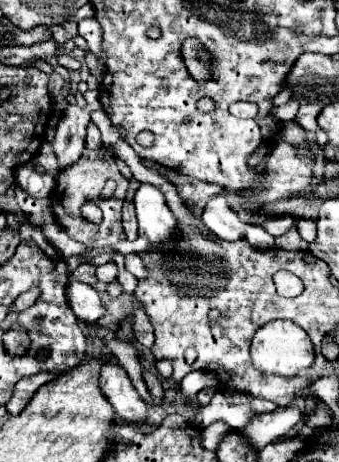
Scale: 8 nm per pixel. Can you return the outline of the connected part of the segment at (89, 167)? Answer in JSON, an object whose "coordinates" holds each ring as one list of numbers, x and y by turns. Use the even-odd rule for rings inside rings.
{"coordinates":[[86,147,84,155,74,165,68,165,58,173,56,191,52,195,52,209,54,209,56,221,66,229,68,237,82,237,82,233,84,233,84,225,82,225,84,217,80,213,80,205,83,205,87,200,93,200,106,216,118,214,119,210,114,209,122,209,125,202,125,192,129,184,129,180,119,172,116,157,108,147,98,147,98,149,88,149],[108,179,113,179,116,182,117,189,112,198,103,200,100,195]]}

